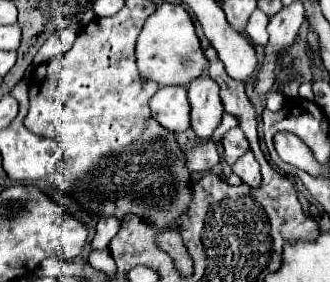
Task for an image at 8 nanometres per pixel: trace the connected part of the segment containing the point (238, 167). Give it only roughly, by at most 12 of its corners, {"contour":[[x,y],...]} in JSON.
{"contour":[[248,150],[232,172],[250,186],[260,184],[260,166]]}

